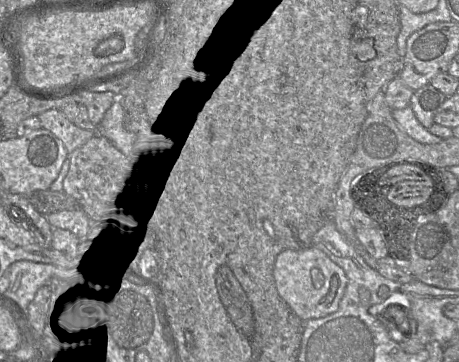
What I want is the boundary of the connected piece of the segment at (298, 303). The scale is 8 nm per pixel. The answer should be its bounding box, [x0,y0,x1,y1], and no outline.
[274,246,348,321]

